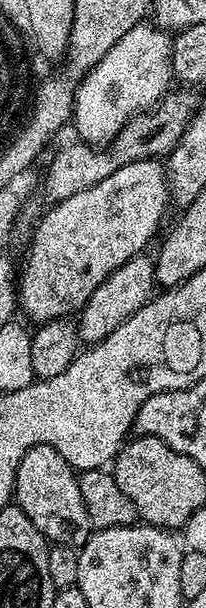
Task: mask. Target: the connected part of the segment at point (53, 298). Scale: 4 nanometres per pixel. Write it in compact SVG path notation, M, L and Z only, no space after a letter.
M156 159L126 163L126 167L118 167L118 171L114 171L114 175L106 175L106 179L102 179L102 183L98 183L86 191L78 191L78 195L70 195L70 199L62 199L55 202L49 209L52 210L41 219L40 226L37 227L36 234L32 237L32 246L28 249L28 258L25 259L24 266L20 269L20 309L30 320L36 321L35 323L68 319L73 315L79 314L85 303L90 299L90 295L94 295L94 291L98 291L98 287L102 287L102 283L114 270L122 267L122 263L126 263L132 257L141 256L147 250L144 248L151 243L152 236L156 232L158 232L157 234L161 232L160 220L163 219L164 212L170 209L168 174L165 166Z

